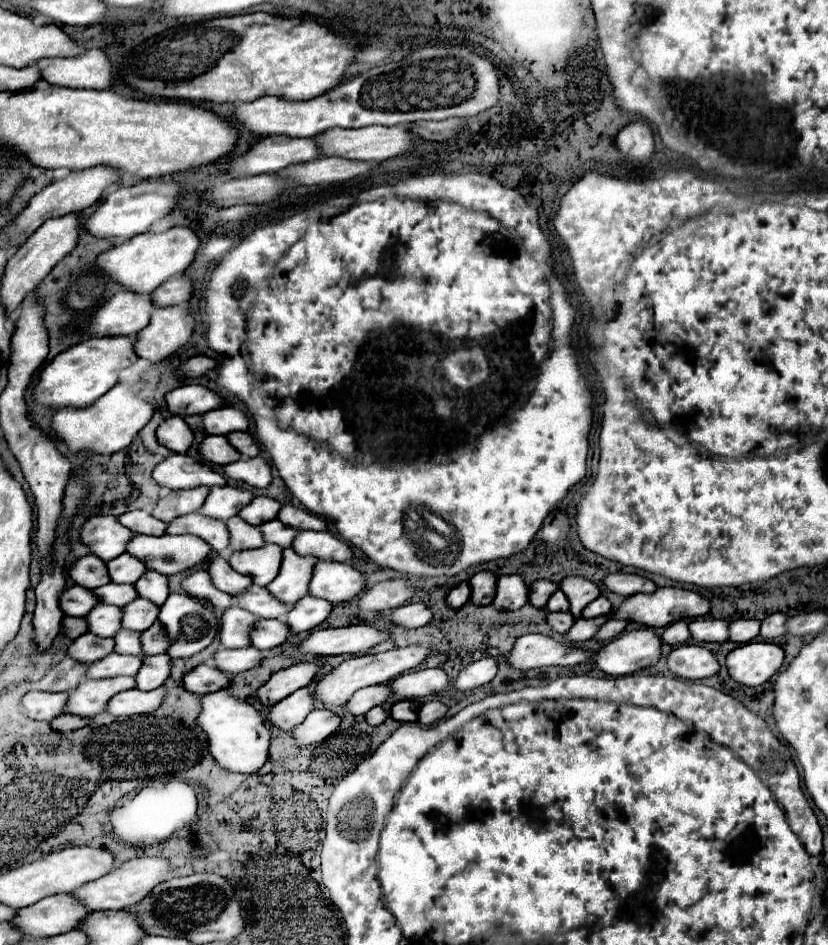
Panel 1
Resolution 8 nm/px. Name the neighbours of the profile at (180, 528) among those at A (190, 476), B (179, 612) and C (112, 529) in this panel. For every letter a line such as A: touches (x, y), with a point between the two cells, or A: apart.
A: apart
B: apart
C: apart

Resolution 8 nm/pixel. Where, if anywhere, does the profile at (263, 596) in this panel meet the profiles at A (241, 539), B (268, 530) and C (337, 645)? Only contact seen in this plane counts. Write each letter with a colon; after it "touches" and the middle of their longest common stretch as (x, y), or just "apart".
A: apart
B: apart
C: apart

